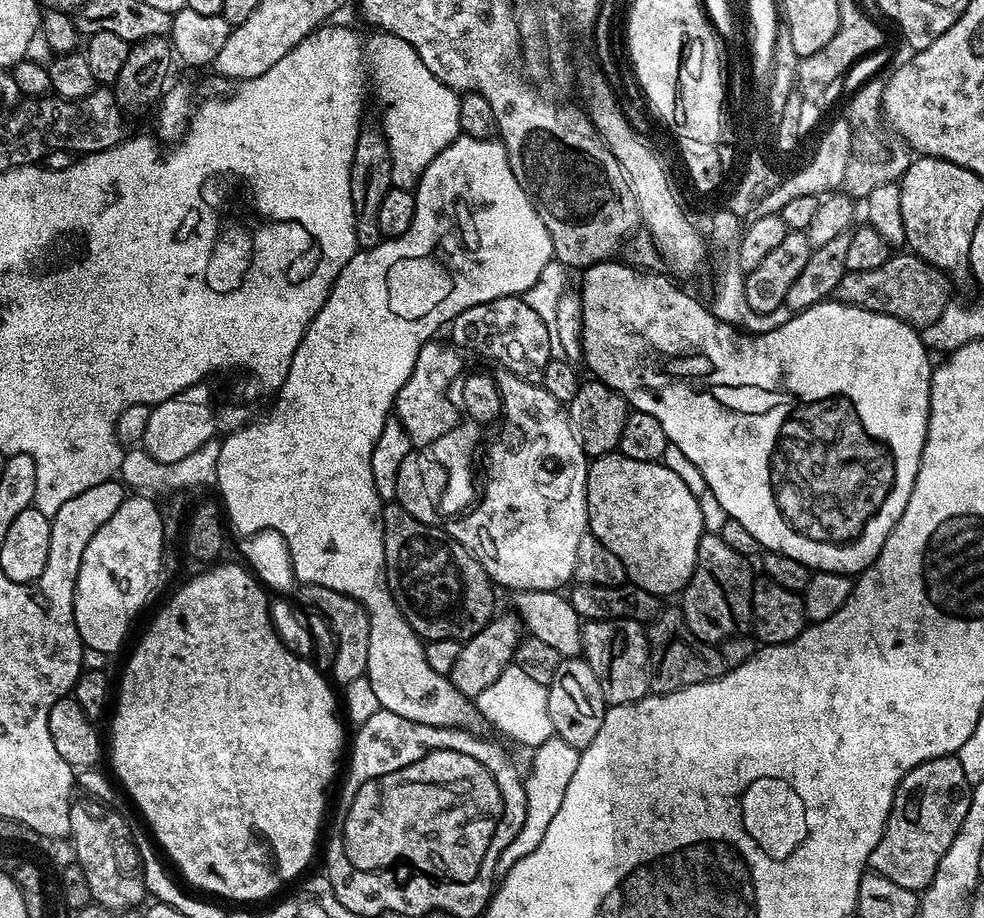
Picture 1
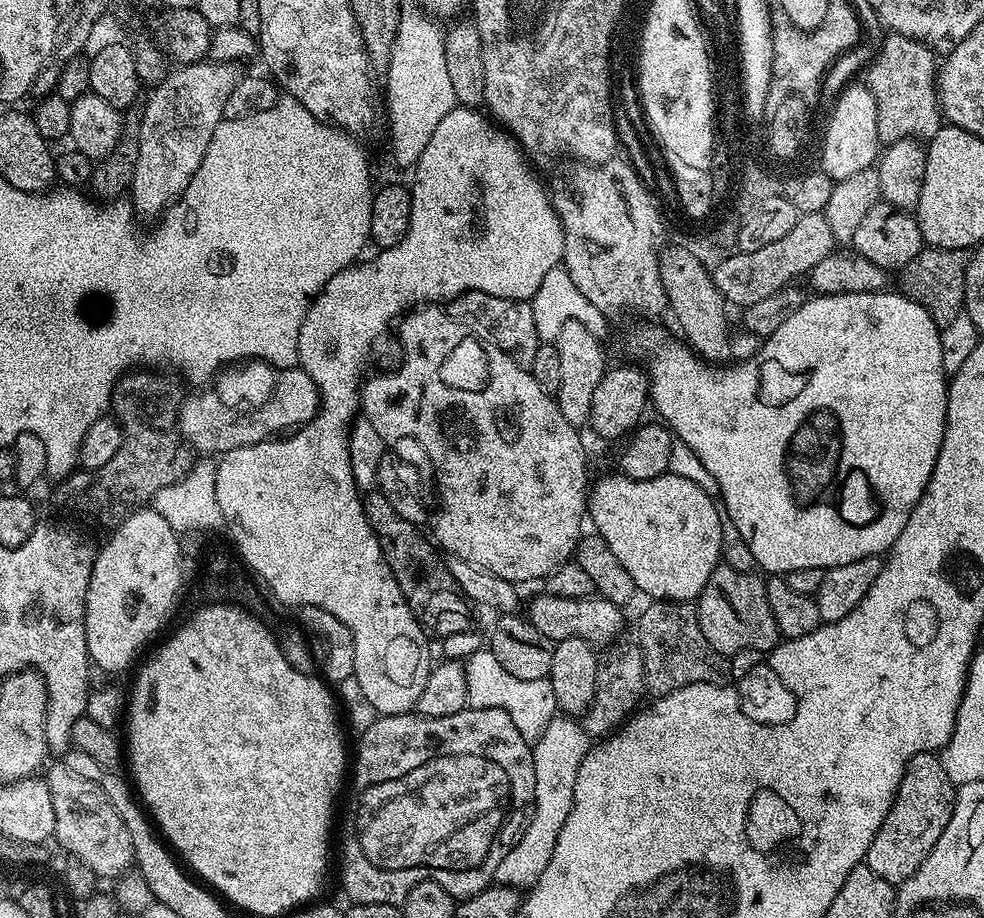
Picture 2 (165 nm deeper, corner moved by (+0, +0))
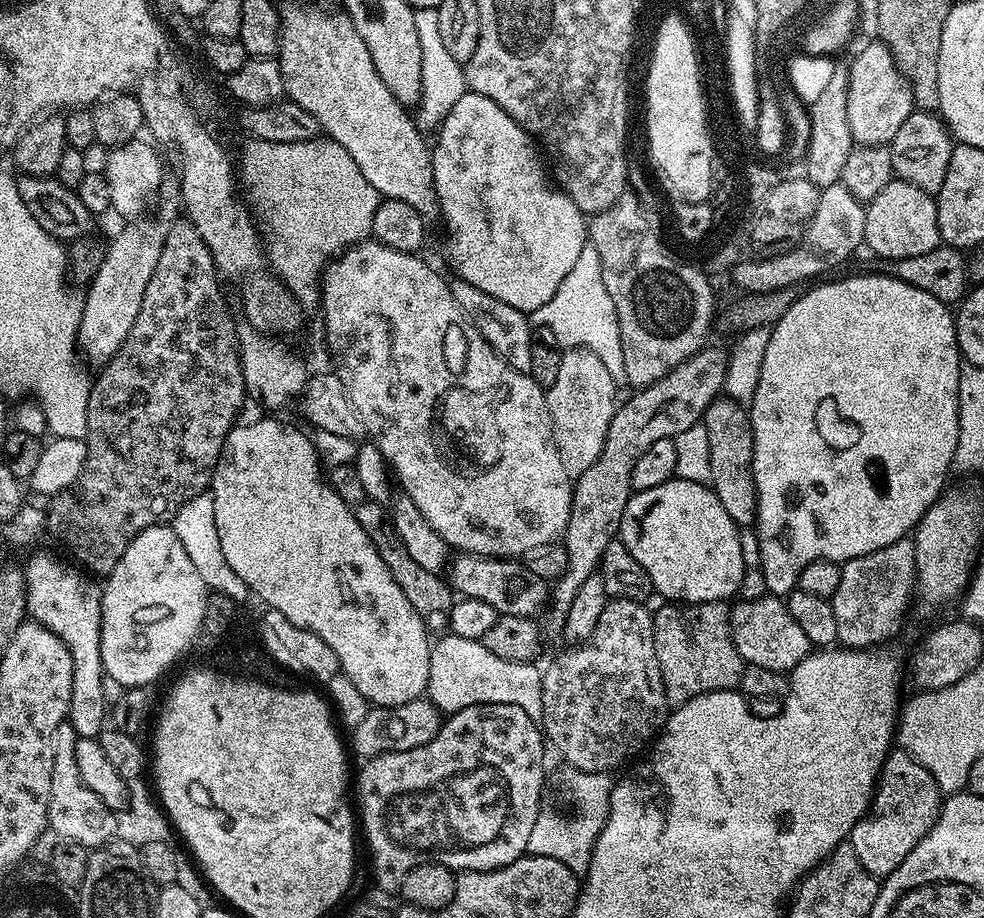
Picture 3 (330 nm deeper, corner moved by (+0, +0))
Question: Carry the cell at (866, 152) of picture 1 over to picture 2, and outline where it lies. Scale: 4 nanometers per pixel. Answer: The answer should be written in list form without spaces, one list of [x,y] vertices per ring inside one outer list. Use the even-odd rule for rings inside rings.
[[[888,34],[880,53],[875,53],[874,59],[868,64],[866,86],[876,103],[878,110],[878,134],[881,145],[887,146],[899,140],[919,140],[927,142],[938,134],[942,127],[942,113],[938,99],[938,56],[931,52],[929,45],[923,40],[912,40],[909,36]]]

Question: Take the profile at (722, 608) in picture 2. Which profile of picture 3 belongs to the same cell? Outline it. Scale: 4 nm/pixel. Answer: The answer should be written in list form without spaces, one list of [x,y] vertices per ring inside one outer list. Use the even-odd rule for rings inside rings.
[[[769,594],[757,600],[740,600],[731,605],[730,615],[734,646],[738,646],[738,654],[744,659],[745,665],[753,664],[788,674],[813,651],[810,638],[806,638],[798,622],[790,618],[787,603],[779,596]]]

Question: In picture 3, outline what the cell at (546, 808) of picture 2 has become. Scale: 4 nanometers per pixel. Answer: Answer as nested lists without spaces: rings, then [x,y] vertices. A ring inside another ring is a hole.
[[[571,771],[566,786],[576,799],[576,817],[566,818],[562,814],[543,809],[527,842],[527,853],[538,857],[552,857],[569,866],[576,875],[585,875],[592,860],[593,846],[605,828],[609,816],[610,794],[615,784],[613,775],[607,772]]]

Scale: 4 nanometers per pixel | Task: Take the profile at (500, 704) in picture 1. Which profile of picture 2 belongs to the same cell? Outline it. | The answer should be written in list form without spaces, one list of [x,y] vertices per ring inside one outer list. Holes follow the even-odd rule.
[[[481,650],[469,656],[464,664],[466,674],[467,707],[470,708],[497,708],[506,710],[510,718],[514,718],[514,726],[518,726],[518,734],[530,742],[540,739],[546,726],[558,715],[554,690],[551,679],[527,680],[514,678],[502,667],[502,662],[494,658],[491,650]]]

